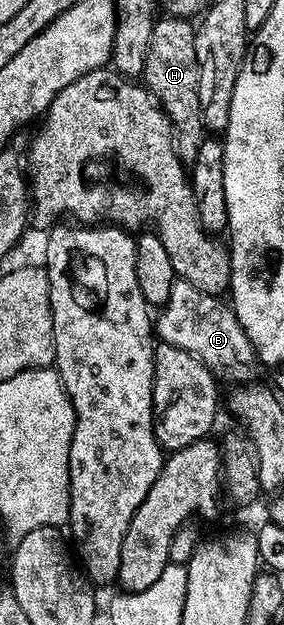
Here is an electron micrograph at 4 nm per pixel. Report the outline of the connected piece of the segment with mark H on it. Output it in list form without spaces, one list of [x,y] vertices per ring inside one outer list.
[[[161,16],[155,22],[153,34],[146,52],[143,84],[160,102],[164,114],[172,121],[176,153],[180,160],[191,163],[198,155],[206,130],[202,123],[202,111],[198,107],[198,55],[196,54],[196,25],[182,17]]]

